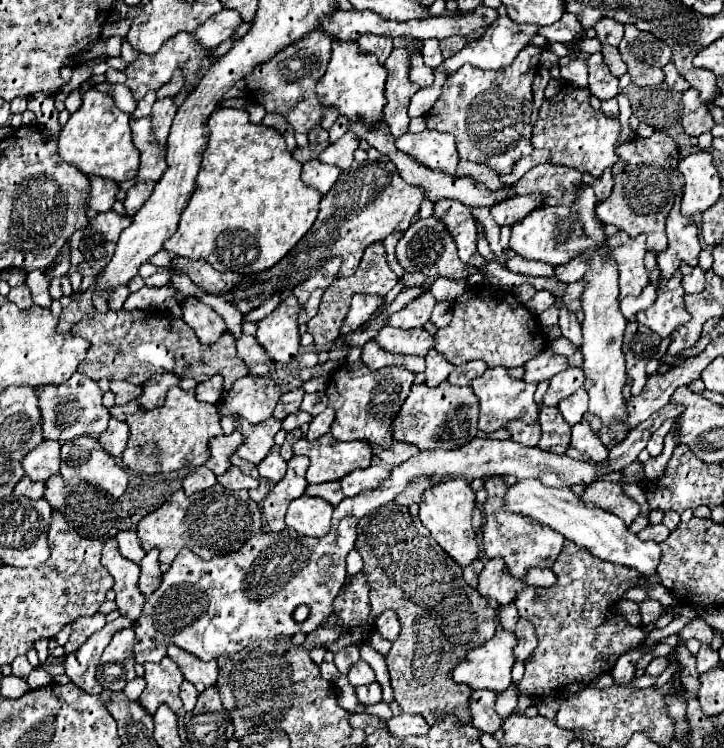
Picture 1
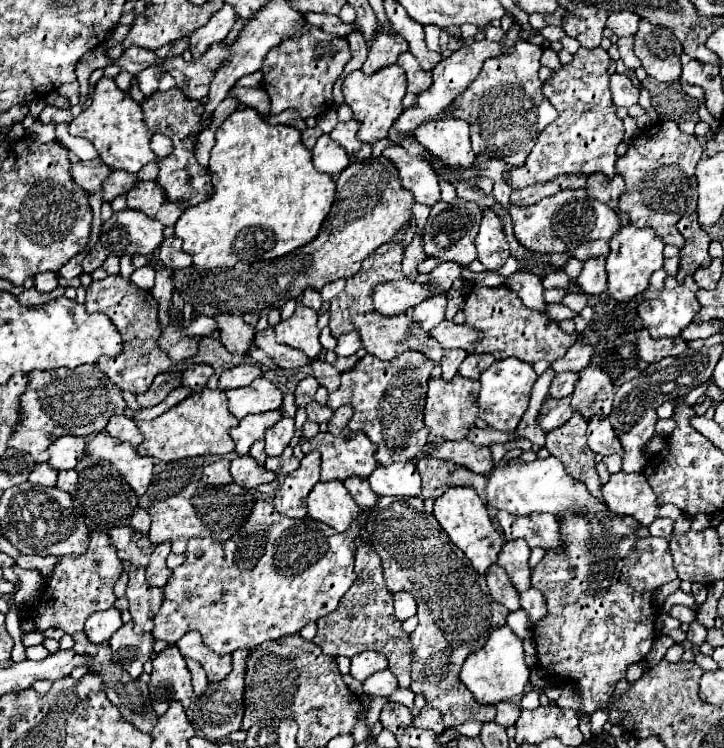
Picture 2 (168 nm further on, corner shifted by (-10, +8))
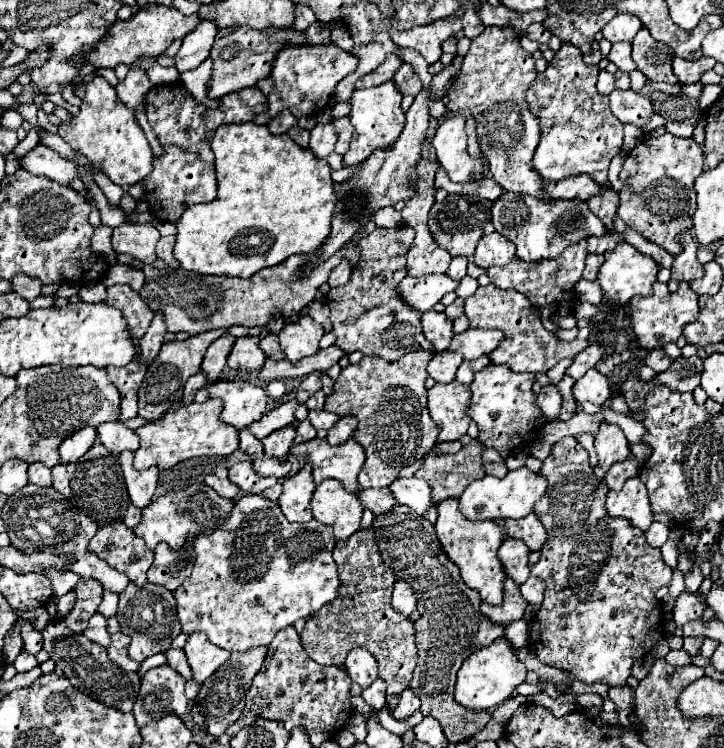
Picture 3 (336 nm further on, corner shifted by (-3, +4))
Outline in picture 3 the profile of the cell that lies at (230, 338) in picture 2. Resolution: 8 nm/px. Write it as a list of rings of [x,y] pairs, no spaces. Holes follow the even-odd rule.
[[[242,336],[234,342],[228,354],[228,368],[242,372],[256,372],[262,368],[266,354],[258,348],[258,336]]]

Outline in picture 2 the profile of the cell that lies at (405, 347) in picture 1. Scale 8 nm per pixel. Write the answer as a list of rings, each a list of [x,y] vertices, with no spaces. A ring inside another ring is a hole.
[[[441,322],[435,330],[431,330],[431,336],[439,340],[443,348],[463,348],[465,352],[475,352],[475,344],[483,338],[483,334],[467,324],[459,326],[455,322]]]

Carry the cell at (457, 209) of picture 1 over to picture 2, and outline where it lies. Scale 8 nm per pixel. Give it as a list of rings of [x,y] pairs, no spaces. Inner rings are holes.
[[[485,210],[475,246],[479,252],[479,262],[491,272],[499,270],[509,258],[509,242],[505,238],[503,224],[493,210]]]

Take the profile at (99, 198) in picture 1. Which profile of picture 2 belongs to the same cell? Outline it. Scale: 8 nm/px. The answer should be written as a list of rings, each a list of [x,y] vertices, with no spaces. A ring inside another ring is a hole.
[[[101,160],[71,164],[71,176],[73,176],[75,184],[79,184],[79,188],[83,188],[89,194],[101,192],[101,184],[109,176],[109,172],[111,172],[111,168],[107,164],[103,164]]]

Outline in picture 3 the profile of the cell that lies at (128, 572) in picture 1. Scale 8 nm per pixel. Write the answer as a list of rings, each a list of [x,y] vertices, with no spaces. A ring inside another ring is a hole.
[[[130,582],[126,590],[120,594],[116,618],[122,626],[122,632],[126,632],[132,638],[130,656],[136,662],[142,662],[146,656],[166,652],[170,648],[170,642],[180,634],[180,622],[176,620],[176,600],[170,590],[160,588],[156,584],[136,586],[134,582]]]

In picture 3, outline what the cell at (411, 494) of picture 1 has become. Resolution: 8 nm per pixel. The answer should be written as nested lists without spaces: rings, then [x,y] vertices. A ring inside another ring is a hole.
[[[472,440],[454,456],[430,454],[414,476],[424,478],[430,484],[434,502],[460,498],[470,482],[484,478],[484,470],[480,468],[482,448],[484,446],[478,440]]]

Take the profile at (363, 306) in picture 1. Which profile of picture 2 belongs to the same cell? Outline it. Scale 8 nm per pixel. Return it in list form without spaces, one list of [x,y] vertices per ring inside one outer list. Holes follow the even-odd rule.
[[[409,278],[379,284],[373,290],[375,310],[385,314],[385,316],[413,310],[425,298],[427,298],[427,286],[419,284],[415,280],[409,280]]]

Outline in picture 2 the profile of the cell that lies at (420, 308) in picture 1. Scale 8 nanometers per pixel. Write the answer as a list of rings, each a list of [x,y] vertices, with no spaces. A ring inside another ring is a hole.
[[[431,296],[413,310],[413,318],[415,322],[421,324],[425,332],[429,332],[431,328],[445,320],[445,308],[447,308],[445,296]]]

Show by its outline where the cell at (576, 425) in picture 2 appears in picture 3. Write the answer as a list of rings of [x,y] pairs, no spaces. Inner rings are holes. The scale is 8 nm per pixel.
[[[566,436],[562,438],[560,442],[556,442],[552,446],[552,452],[550,456],[544,460],[544,466],[540,470],[540,474],[544,474],[548,478],[548,492],[546,496],[542,496],[538,502],[536,502],[536,508],[534,508],[534,514],[540,518],[540,522],[544,524],[544,528],[548,530],[548,538],[540,550],[540,560],[530,568],[532,570],[532,576],[538,576],[546,582],[546,592],[544,592],[544,602],[540,606],[540,610],[534,614],[534,620],[530,624],[530,648],[534,650],[534,654],[538,656],[540,662],[548,664],[548,666],[554,666],[554,668],[564,668],[568,672],[572,672],[572,676],[584,684],[594,684],[594,682],[600,682],[600,684],[608,684],[608,686],[622,686],[628,678],[630,678],[630,670],[632,670],[632,664],[642,658],[646,654],[646,648],[648,652],[652,650],[652,646],[662,638],[660,630],[662,630],[662,608],[660,608],[660,602],[656,600],[656,590],[666,586],[672,578],[672,568],[662,560],[662,554],[660,554],[660,548],[652,548],[648,546],[646,538],[644,538],[644,532],[640,528],[634,528],[628,520],[624,518],[612,518],[606,508],[604,508],[604,500],[606,500],[606,492],[608,492],[608,486],[604,480],[598,480],[594,476],[594,470],[590,468],[588,464],[588,452],[584,450],[584,446],[574,438],[574,436]]]

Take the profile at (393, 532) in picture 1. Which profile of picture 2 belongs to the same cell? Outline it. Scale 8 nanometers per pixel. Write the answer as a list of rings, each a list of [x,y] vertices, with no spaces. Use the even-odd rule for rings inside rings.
[[[381,498],[369,514],[367,530],[369,542],[383,564],[387,590],[391,594],[407,590],[417,600],[419,626],[411,634],[411,690],[423,694],[427,706],[441,712],[445,728],[459,726],[467,720],[495,720],[495,706],[483,706],[473,700],[471,692],[459,682],[459,672],[465,658],[487,642],[491,630],[505,626],[509,610],[491,598],[485,578],[475,572],[463,552],[451,544],[435,516],[425,512],[421,498]]]

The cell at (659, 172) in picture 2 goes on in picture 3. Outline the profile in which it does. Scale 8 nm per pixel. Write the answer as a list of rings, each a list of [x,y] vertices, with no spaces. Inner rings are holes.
[[[670,132],[658,138],[642,138],[642,142],[626,156],[620,172],[622,190],[618,218],[622,218],[626,226],[640,232],[646,240],[662,246],[666,252],[676,256],[680,252],[676,236],[692,228],[692,214],[696,210],[694,180],[702,170],[704,154],[692,138],[678,138]]]

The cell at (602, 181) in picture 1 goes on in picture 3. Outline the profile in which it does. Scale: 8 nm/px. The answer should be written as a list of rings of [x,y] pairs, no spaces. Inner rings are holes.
[[[600,186],[600,194],[592,196],[586,204],[588,208],[604,222],[604,226],[608,230],[612,230],[612,218],[616,214],[616,208],[618,208],[618,192],[608,188],[608,186]]]

